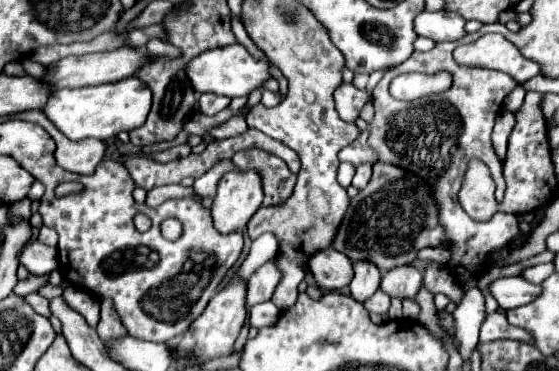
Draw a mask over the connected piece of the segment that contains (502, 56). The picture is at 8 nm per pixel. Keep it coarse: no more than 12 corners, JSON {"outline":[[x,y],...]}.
{"outline":[[499,34],[459,46],[455,60],[495,68],[523,84],[539,64],[523,58]]}

